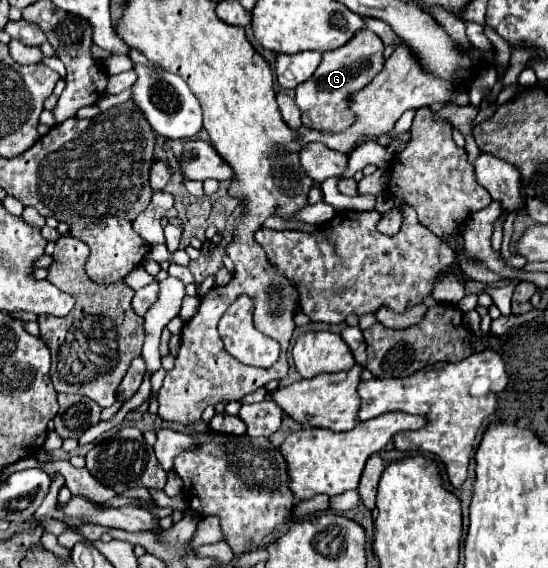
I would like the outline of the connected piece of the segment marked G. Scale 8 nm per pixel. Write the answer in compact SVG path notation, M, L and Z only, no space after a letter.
M366 28L358 30L356 36L344 46L332 52L324 52L316 74L312 74L308 82L302 82L302 86L296 86L296 104L302 112L302 124L332 134L350 128L356 122L356 114L350 108L350 96L368 86L372 78L382 70L382 52L382 40Z

